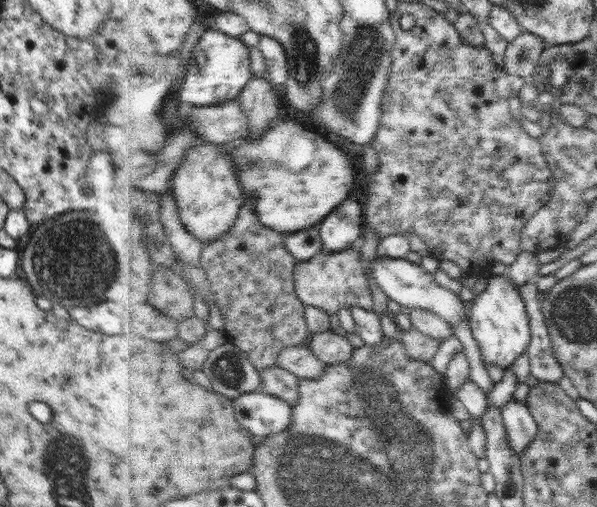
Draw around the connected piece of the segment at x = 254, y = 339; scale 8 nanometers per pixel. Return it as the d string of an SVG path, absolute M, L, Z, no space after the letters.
M247 194L246 206L231 232L223 238L212 239L204 248L202 265L207 271L210 286L217 293L219 308L225 319L225 329L237 346L249 353L251 360L263 373L278 365L280 352L287 347L309 344L314 332L307 320L307 306L299 298L296 284L297 258L286 245L286 233L267 226L258 215L252 198Z

